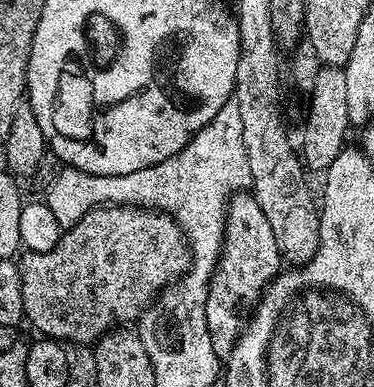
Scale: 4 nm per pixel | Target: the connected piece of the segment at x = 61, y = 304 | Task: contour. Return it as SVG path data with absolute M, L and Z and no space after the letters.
M111 204L100 208L88 210L81 216L71 228L65 229L61 233L59 240L50 250L44 253L27 251L23 260L17 261L18 274L20 276L20 290L22 291L22 301L24 302L24 316L32 327L43 337L59 342L69 342L74 344L93 345L102 339L107 332L119 327L129 325L129 320L137 321L142 313L154 303L159 292L164 288L169 288L177 281L179 276L189 270L192 257L190 255L190 245L186 242L186 235L182 233L182 228L173 216L167 216L165 212L159 212L152 208L140 208L132 204Z

